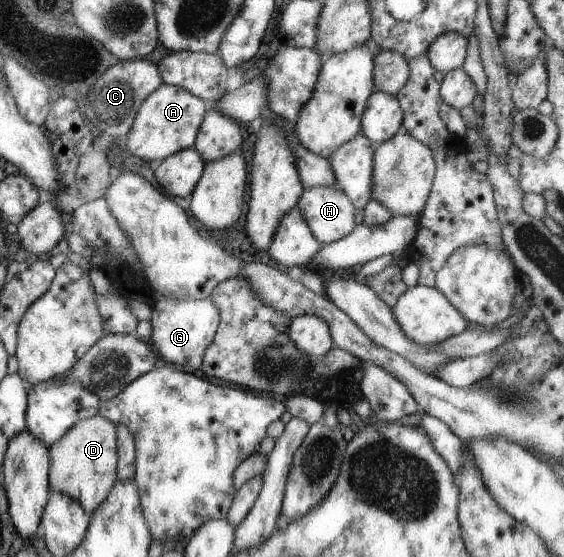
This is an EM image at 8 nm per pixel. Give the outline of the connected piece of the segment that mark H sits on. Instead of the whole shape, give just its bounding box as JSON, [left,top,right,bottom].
[297,185,356,244]

